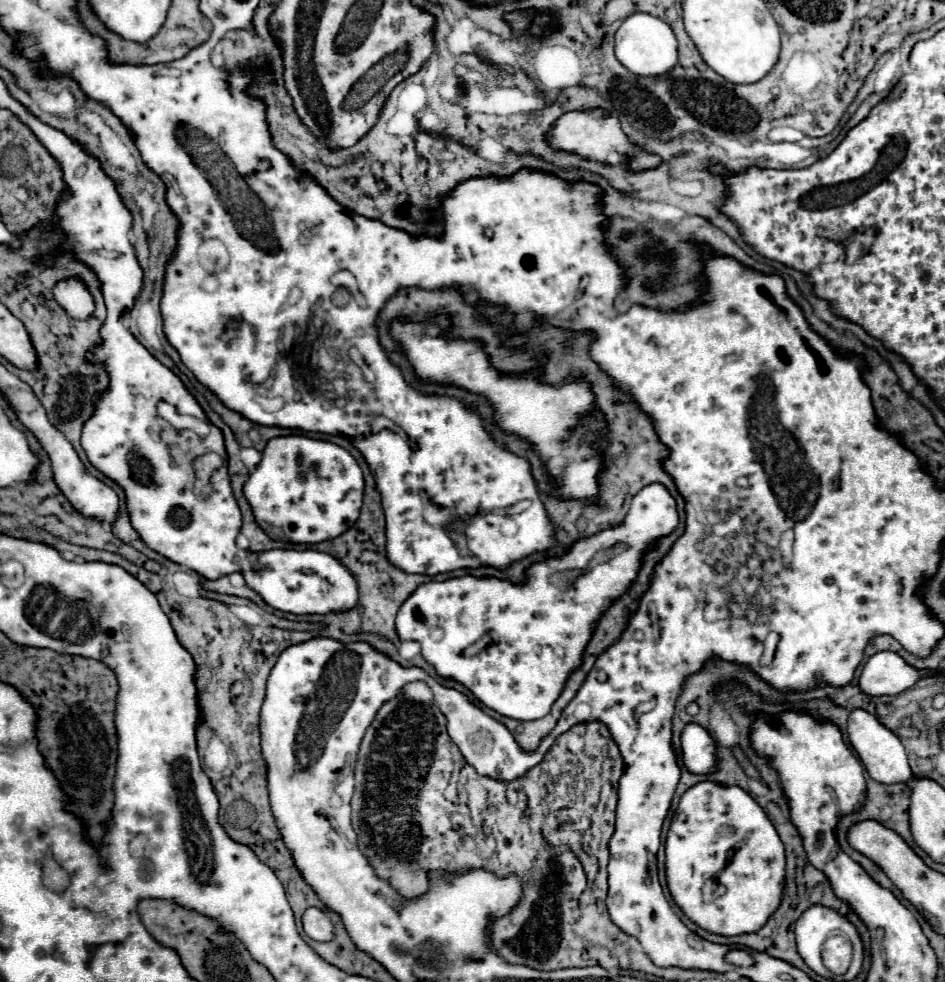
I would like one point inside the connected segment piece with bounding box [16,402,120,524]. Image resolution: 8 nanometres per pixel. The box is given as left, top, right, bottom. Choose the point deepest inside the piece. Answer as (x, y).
(92, 498)

